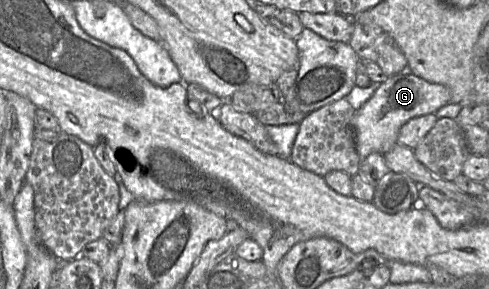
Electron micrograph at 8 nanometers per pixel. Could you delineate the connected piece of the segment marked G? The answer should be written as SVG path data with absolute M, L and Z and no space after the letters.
M396 74L388 77L373 96L358 110L353 119L357 153L363 161L369 154L385 154L397 143L400 128L409 120L426 114L436 113L450 103L448 87L428 82L414 74Z

